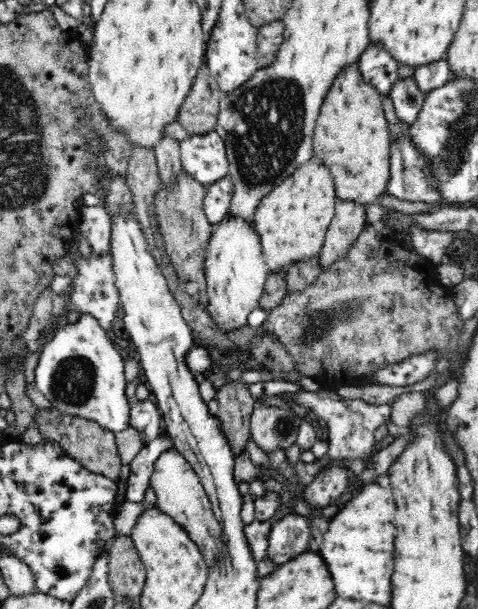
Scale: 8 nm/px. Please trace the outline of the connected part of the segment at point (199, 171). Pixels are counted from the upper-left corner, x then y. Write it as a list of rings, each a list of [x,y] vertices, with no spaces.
[[[215,130],[187,135],[180,142],[183,169],[205,186],[228,174],[229,159],[224,140]]]

